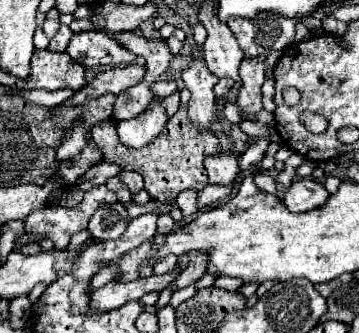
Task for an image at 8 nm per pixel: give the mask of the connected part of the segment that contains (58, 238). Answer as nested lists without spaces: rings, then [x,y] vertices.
[[[95,185],[85,192],[83,201],[73,209],[61,205],[45,205],[33,211],[25,219],[25,231],[31,239],[51,239],[55,249],[65,249],[75,233],[87,229],[95,209],[107,201],[117,201],[117,197],[105,189],[105,185]]]

